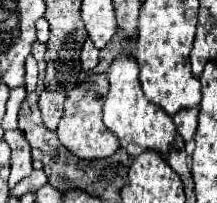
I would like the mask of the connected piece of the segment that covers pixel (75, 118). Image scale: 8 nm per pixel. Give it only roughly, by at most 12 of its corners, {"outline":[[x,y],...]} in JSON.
{"outline":[[104,74],[70,90],[56,128],[78,158],[108,158],[118,138],[102,122]]}

